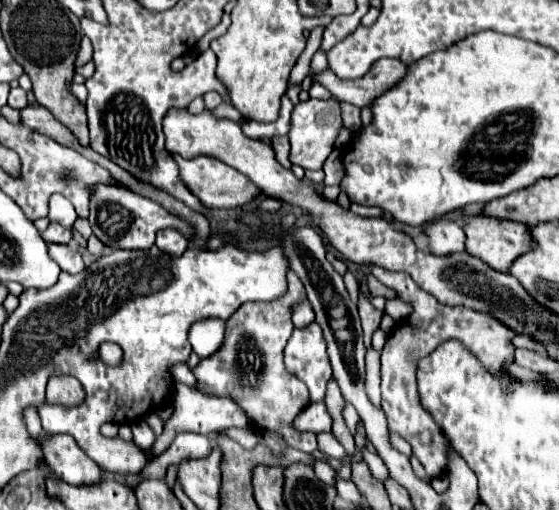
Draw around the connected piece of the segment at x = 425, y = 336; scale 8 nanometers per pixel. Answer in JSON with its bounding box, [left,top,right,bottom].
[371,268,515,478]

